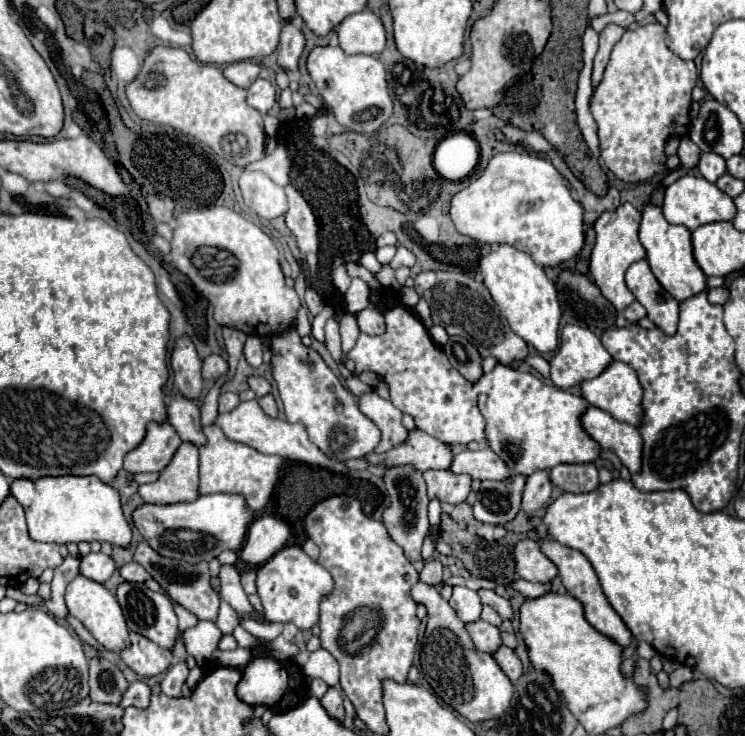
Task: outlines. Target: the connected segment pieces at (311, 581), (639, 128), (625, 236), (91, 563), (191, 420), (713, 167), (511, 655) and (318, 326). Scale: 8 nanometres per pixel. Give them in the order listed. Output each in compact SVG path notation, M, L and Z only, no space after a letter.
M285 546L257 570L257 594L263 602L263 612L267 622L293 622L297 628L309 630L319 622L319 602L325 594L331 592L331 588L333 588L331 574L315 560L311 560L301 546Z
M645 24L637 26L633 30L625 30L623 38L613 46L609 64L605 68L605 76L601 78L601 84L593 88L589 106L591 114L597 122L597 136L599 136L599 148L601 148L601 164L611 170L619 180L627 184L639 184L655 178L657 174L665 174L667 168L667 154L665 154L665 142L673 136L683 138L691 132L691 92L697 82L697 68L693 62L681 60L677 54L673 54L665 44L665 26L661 24Z
M621 204L615 212L603 212L595 222L597 242L593 246L589 260L589 276L593 276L593 282L599 286L601 294L617 308L617 312L623 312L635 300L635 296L625 286L625 270L633 262L645 258L645 248L641 246L637 236L639 222L641 222L641 214L631 204Z
M103 552L99 554L87 554L81 558L81 574L95 580L95 582L107 582L113 572L117 570L117 564L113 560L113 556L107 556Z
M173 396L171 402L167 404L167 420L177 430L181 440L193 442L195 446L205 444L197 402L193 402L185 396Z
M713 152L709 154L701 154L701 160L699 160L699 172L703 174L705 180L709 182L715 182L719 176L725 174L725 160Z
M507 646L497 648L497 652L493 654L493 658L497 660L497 664L501 666L501 670L507 674L507 678L511 682L515 682L521 676L521 672L523 672L521 662L519 662L519 658L515 656L515 652L511 648L507 648Z
M325 306L313 320L313 338L317 338L319 342L323 342L323 328L325 328L325 322L333 316L333 308L331 306Z

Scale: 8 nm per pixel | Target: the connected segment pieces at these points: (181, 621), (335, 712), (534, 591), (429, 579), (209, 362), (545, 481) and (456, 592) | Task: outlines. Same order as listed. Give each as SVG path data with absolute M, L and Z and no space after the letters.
M173 602L173 608L178 618L178 628L181 632L195 626L197 624L198 619L195 615L187 611L181 605Z
M331 686L331 688L325 692L325 696L321 698L321 704L323 704L323 708L329 712L329 716L333 716L333 718L337 718L337 720L343 720L343 698L341 698L339 688Z
M517 578L517 580L513 580L511 588L519 590L527 598L537 598L537 596L541 596L541 594L545 594L549 590L549 584L533 584L533 582L527 582L523 578Z
M429 560L429 562L425 562L425 568L421 570L421 580L425 582L425 584L431 584L431 586L439 586L441 584L441 572L443 572L443 566L441 566L441 562L437 562L437 560Z
M213 354L213 356L207 356L203 360L203 378L219 378L221 374L227 372L227 362L219 356L219 354Z
M537 470L527 478L525 490L523 490L523 510L527 512L527 516L547 506L547 502L551 500L551 490L553 490L553 484L549 480L547 470Z
M453 586L453 596L451 596L449 604L463 622L473 622L481 614L479 596L475 590L469 590L467 586Z

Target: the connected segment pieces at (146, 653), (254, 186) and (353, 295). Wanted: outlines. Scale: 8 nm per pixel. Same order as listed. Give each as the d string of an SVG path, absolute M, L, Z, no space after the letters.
M131 632L131 644L125 650L121 650L121 658L139 676L149 678L149 676L163 674L169 668L173 654L169 650L157 646L149 638L145 638L137 632Z
M243 172L239 178L239 188L245 204L257 212L261 218L273 220L287 212L287 198L281 186L277 186L263 172Z
M353 278L349 290L347 290L345 296L343 296L345 314L355 316L357 312L361 312L361 310L367 308L367 306L369 306L369 286L367 286L363 280Z

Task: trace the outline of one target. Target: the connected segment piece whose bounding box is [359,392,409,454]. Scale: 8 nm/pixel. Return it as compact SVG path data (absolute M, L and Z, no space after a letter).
M377 392L363 394L359 398L359 410L367 418L371 418L381 430L381 442L375 448L377 454L383 454L383 452L387 452L387 450L391 450L397 444L403 444L407 440L409 434L407 434L407 430L401 424L401 416L403 414L389 400L379 398Z

